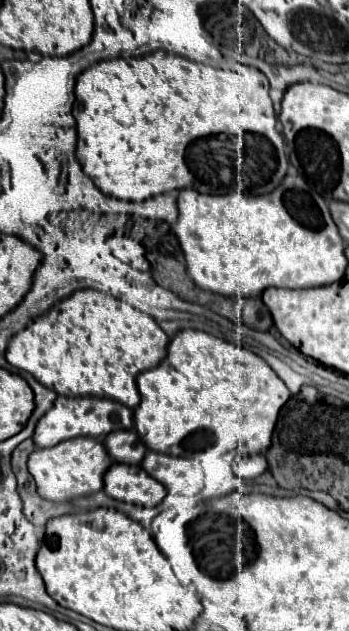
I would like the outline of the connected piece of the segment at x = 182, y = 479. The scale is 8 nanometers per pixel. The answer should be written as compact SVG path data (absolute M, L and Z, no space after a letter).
M148 452L142 460L142 468L156 478L168 492L196 496L202 492L202 466L198 460L174 458L160 452Z

